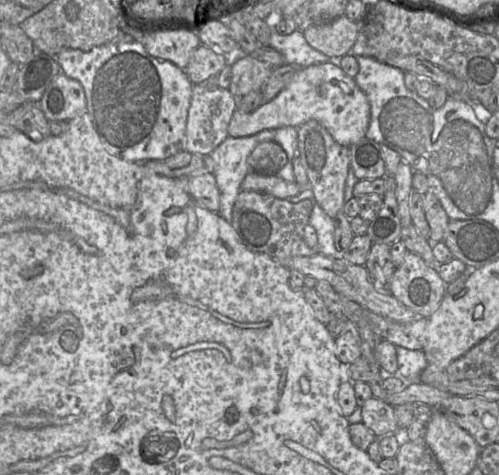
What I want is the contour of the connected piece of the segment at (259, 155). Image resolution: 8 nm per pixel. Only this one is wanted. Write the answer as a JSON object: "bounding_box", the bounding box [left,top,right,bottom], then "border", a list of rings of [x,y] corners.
{"bounding_box":[248,141,287,175],"border":[[[274,141],[259,143],[248,157],[249,171],[261,175],[276,175],[287,164],[284,149]]]}

